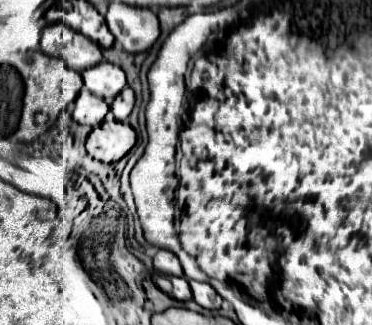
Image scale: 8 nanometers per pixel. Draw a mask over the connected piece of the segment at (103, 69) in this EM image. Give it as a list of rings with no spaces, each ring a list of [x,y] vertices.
[[[102,61],[98,63],[98,67],[90,67],[82,71],[82,79],[86,89],[92,91],[92,95],[104,99],[106,103],[112,103],[114,97],[126,87],[124,71],[108,61]]]

